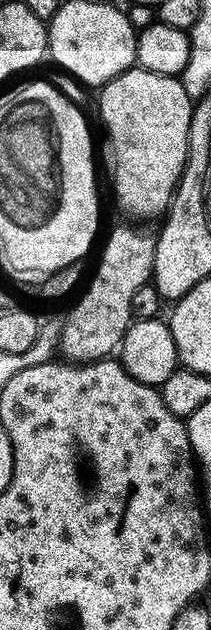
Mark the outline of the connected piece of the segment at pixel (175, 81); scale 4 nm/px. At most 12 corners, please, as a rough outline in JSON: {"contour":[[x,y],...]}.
{"contour":[[139,67],[103,86],[116,201],[163,218],[194,99]]}

